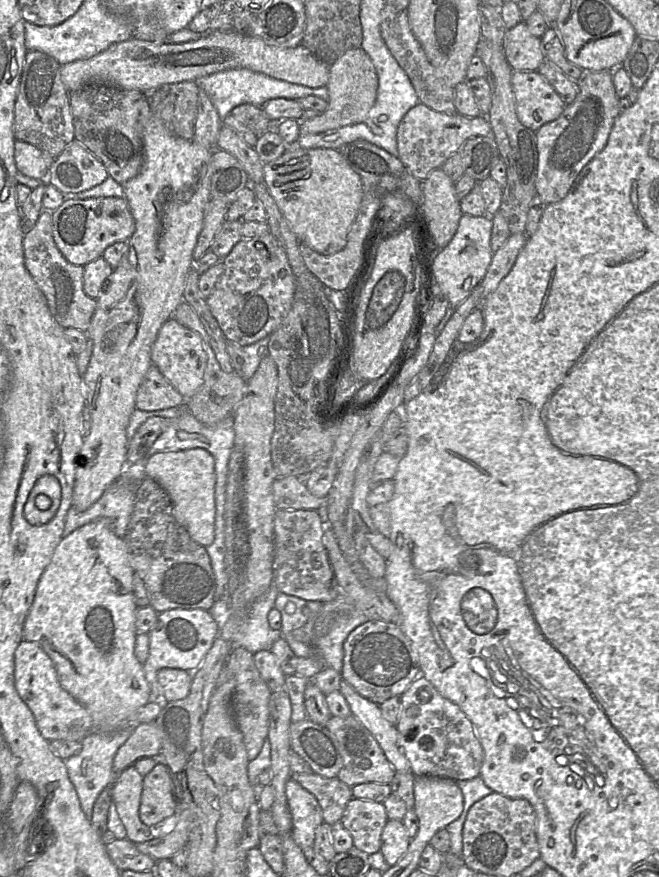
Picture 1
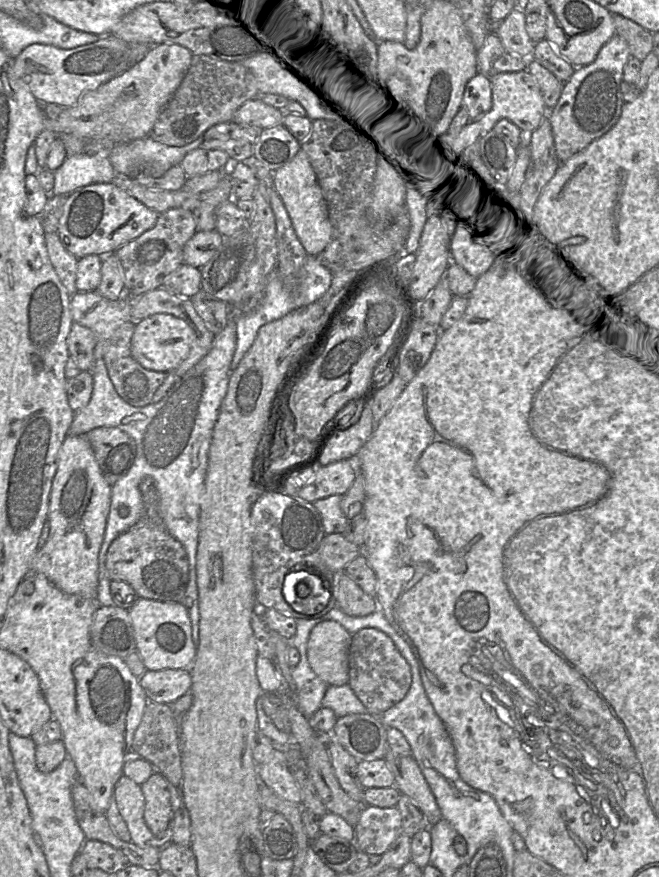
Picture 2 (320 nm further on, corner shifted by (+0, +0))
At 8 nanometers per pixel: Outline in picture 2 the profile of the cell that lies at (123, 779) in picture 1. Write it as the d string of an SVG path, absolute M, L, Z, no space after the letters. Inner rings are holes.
M123 774L116 781L112 799L114 799L119 814L129 830L133 844L139 847L162 849L172 843L174 818L170 821L162 838L155 837L146 826L144 822L144 797L140 785Z

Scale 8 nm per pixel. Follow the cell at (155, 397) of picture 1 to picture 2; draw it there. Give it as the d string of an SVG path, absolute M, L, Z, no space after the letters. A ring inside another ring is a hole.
M127 321L119 326L106 342L103 360L119 396L131 406L144 407L152 403L153 395L164 382L167 373L148 370L133 358L131 354L131 339L134 331L135 321Z

